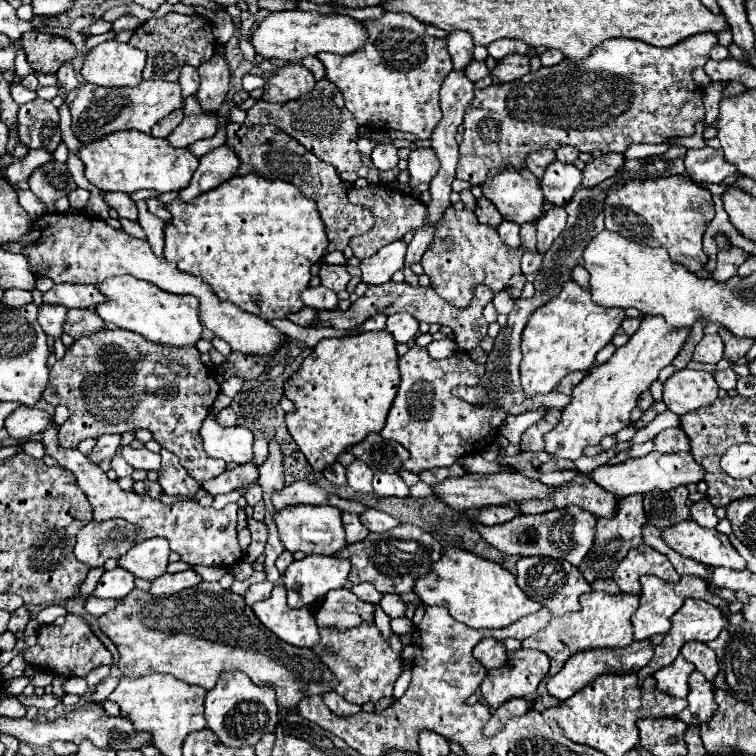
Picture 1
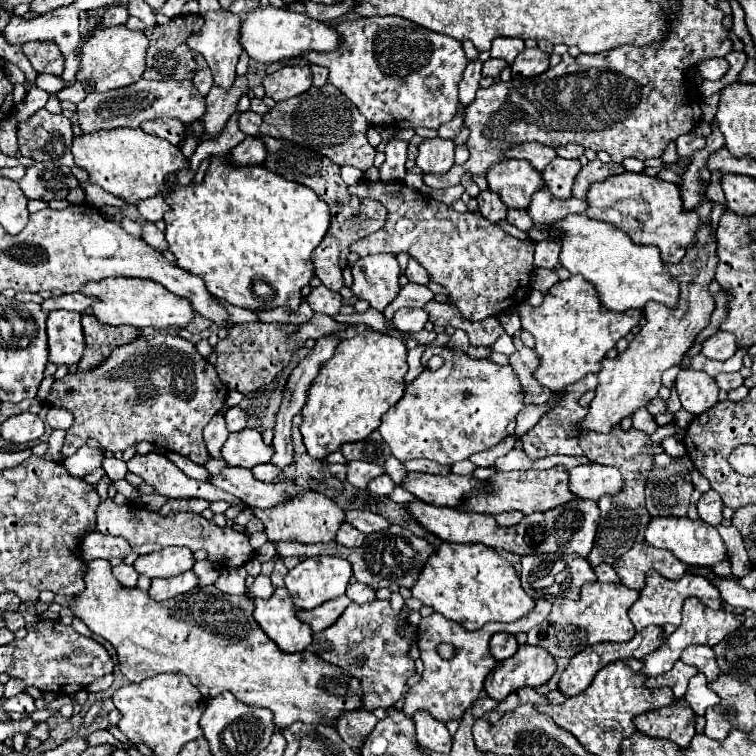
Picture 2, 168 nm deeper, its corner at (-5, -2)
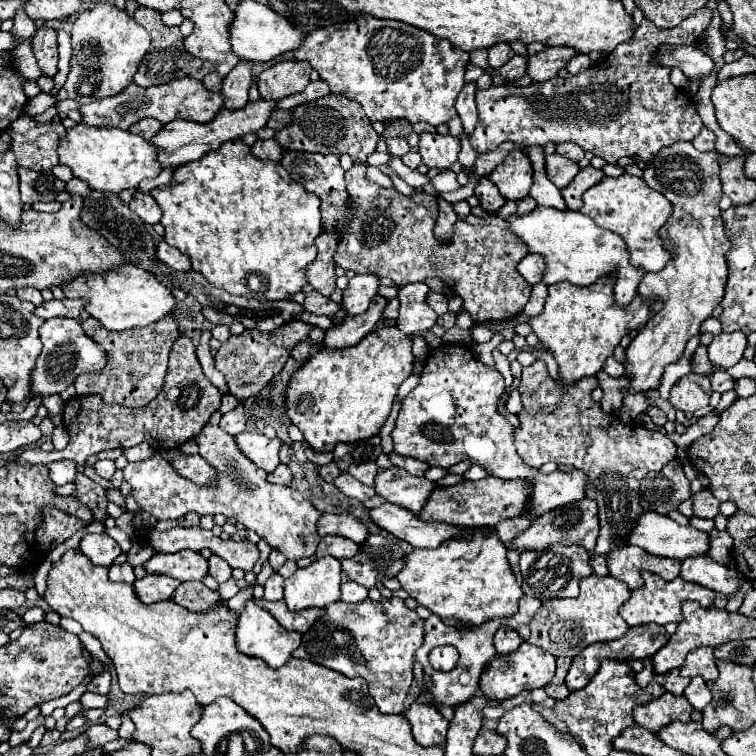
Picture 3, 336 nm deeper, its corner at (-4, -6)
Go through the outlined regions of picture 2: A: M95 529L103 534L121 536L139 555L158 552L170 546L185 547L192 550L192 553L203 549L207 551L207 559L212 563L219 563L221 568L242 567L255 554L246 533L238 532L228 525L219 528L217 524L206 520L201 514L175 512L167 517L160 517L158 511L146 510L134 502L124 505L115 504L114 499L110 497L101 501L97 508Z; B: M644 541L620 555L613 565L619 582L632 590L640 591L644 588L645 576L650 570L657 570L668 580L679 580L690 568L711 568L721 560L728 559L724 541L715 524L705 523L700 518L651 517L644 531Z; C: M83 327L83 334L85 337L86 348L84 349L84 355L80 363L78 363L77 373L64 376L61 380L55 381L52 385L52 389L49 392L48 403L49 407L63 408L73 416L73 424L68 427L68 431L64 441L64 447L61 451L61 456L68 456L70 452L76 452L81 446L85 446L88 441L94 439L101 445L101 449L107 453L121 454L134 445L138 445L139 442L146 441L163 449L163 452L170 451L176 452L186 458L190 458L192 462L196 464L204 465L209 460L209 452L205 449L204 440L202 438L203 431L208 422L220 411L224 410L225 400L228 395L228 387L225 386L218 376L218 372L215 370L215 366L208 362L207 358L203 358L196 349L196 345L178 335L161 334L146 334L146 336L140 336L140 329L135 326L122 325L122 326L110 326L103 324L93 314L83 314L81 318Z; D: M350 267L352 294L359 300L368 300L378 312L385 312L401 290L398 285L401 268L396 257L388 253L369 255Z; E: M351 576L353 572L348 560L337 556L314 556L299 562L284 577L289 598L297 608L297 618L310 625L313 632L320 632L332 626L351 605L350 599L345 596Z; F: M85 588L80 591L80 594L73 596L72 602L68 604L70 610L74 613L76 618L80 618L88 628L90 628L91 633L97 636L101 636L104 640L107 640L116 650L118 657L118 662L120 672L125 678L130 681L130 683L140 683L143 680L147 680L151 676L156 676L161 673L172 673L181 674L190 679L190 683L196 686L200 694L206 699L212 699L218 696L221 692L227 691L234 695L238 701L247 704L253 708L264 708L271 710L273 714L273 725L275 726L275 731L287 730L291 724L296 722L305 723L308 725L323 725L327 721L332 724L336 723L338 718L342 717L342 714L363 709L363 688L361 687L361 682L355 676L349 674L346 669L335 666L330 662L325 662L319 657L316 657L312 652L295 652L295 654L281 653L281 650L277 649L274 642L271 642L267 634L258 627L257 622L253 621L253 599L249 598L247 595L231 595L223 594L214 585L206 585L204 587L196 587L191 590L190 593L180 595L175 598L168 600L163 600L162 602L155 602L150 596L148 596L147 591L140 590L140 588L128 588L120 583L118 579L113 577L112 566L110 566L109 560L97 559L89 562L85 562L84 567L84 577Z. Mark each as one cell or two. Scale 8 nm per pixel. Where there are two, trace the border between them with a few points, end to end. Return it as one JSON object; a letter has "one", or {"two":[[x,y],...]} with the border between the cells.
{"A":"one","B":{"two":[[645,540],[655,547],[669,550],[689,568]]},"C":{"two":[[141,337],[127,344],[118,345],[95,368],[85,372],[77,372]]},"D":"one","E":{"two":[[344,595],[332,598],[316,607],[297,609]]},"F":"one"}

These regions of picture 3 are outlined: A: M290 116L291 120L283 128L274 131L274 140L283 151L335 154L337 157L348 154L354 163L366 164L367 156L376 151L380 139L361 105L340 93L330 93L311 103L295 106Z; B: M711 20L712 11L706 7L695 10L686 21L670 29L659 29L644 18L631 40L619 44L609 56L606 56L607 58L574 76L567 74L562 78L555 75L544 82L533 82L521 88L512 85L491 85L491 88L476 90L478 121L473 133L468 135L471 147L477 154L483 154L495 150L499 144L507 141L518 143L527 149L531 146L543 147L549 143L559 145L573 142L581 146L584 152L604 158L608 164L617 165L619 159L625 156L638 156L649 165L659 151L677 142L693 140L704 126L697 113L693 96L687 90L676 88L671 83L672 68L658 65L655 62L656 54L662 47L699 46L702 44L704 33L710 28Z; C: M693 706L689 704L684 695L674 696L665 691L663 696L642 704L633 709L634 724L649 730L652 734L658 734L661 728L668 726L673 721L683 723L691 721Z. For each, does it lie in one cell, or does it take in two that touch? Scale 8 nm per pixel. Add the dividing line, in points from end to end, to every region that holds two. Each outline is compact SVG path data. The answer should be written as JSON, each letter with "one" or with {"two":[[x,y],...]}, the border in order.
{"A":"one","B":"one","C":"one"}

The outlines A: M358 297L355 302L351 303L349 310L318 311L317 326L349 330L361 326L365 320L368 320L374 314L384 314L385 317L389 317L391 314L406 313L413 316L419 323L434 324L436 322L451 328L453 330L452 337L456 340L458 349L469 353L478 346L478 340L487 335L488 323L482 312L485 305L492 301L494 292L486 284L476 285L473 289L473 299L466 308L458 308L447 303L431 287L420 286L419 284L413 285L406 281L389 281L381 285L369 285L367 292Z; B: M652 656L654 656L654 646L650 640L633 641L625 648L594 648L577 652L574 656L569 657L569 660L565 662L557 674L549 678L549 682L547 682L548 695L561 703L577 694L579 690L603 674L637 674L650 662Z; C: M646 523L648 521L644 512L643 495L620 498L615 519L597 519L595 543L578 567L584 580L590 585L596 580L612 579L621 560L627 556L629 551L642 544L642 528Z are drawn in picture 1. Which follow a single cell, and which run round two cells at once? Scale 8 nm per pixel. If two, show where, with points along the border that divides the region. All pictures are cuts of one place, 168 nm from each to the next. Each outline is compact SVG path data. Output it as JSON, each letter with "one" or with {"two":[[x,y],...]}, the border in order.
{"A":"one","B":"one","C":"one"}

